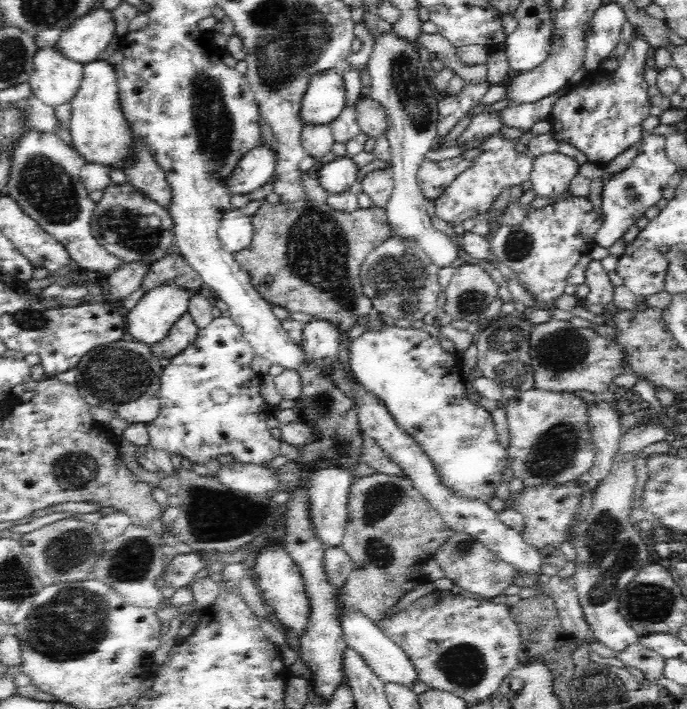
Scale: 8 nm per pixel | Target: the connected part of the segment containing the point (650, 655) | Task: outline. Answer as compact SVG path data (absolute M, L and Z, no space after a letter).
M641 642L630 646L626 652L622 652L618 658L625 665L634 667L642 674L644 678L657 679L665 676L666 660L658 652L647 648Z

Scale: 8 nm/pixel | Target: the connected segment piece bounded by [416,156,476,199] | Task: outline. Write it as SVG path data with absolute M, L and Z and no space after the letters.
M475 158L424 159L416 174L417 184L426 198L437 199L462 172L470 170L472 166L476 166Z

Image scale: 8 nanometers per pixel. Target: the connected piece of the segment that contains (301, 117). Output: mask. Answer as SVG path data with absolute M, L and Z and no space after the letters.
M340 68L311 78L296 118L302 128L328 126L345 110L345 85Z

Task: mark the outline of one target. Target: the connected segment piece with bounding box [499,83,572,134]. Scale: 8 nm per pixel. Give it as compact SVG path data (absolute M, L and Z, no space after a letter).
M566 84L562 90L556 94L542 98L540 102L534 104L520 104L520 106L508 106L499 111L500 126L506 128L516 128L522 134L528 134L532 127L541 121L548 121L556 102L570 92L572 84Z

